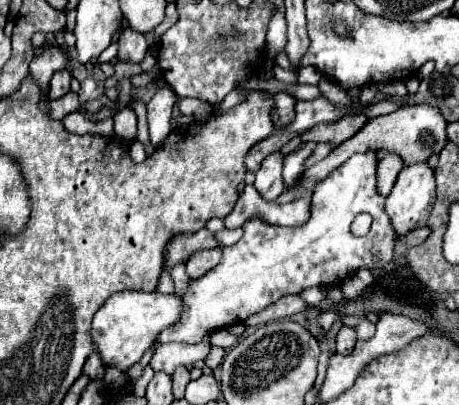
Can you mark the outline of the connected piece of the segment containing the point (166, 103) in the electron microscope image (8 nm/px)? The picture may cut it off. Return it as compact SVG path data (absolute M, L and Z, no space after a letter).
M162 88L154 94L154 98L148 102L148 126L150 126L150 144L154 148L160 148L162 142L172 132L170 120L172 120L172 106L176 102L176 94L170 88Z

